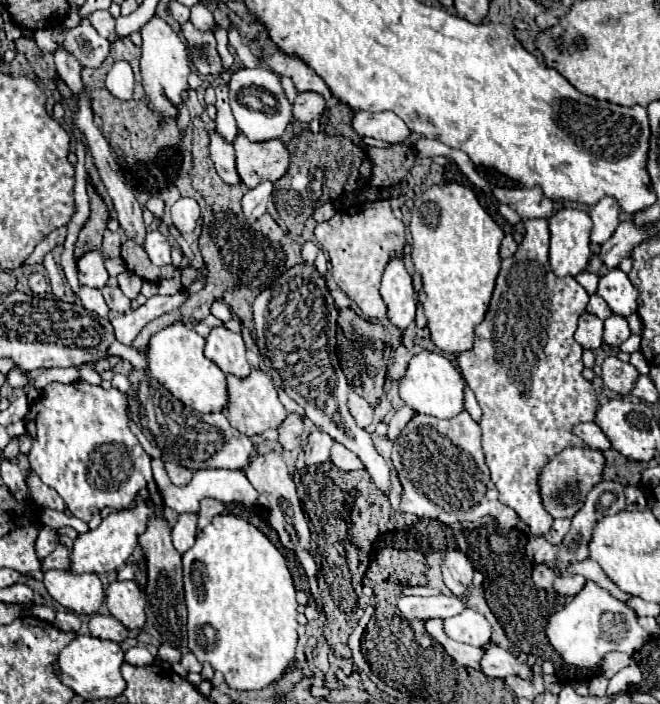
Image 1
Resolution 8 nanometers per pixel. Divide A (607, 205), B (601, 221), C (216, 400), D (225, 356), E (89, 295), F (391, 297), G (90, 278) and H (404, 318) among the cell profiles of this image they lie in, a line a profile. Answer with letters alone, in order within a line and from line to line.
A B
C
D
E
F H
G

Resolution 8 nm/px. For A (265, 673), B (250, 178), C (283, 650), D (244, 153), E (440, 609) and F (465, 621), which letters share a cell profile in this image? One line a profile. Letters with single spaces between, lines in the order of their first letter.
A C
B D
E
F

